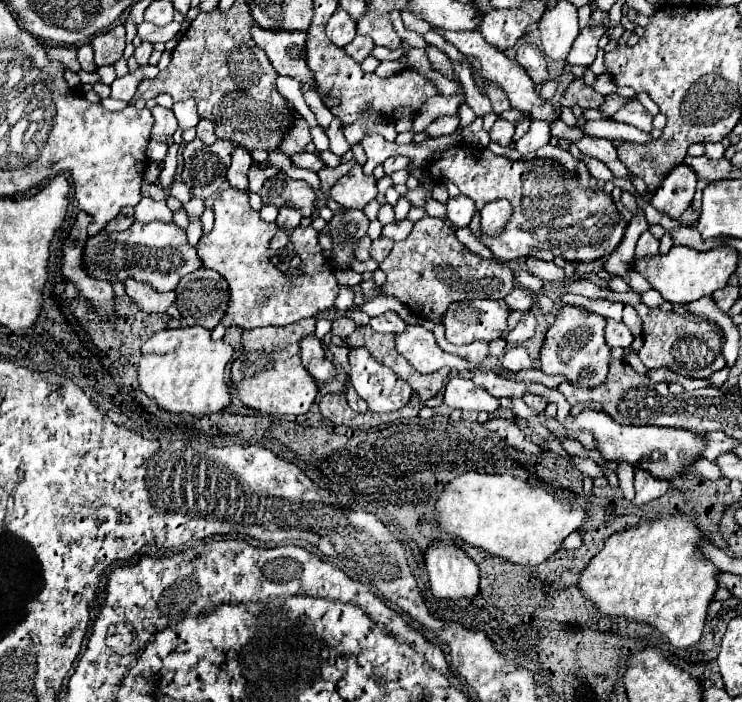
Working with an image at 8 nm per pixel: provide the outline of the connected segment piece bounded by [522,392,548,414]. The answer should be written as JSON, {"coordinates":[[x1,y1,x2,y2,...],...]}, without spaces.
{"coordinates":[[526,392,522,398,524,398,524,402,526,402,532,410,536,410,536,414,542,414,542,410,544,410,544,408,546,408,546,404,548,404,548,400,546,400,546,398,536,396,536,394,530,394,530,392]]}

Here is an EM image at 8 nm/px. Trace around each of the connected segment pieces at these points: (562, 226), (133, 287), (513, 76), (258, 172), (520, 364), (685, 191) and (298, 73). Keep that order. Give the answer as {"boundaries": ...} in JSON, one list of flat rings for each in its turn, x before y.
{"boundaries":[[[458,146,454,150,444,150,442,158,432,162,430,174,436,180,454,182,462,194,466,194,468,198,474,200,478,212,482,210,482,206,486,202,492,202,498,198,510,200,512,216,498,236,484,236,480,232,480,216,474,216,470,222,470,230,478,238,484,238,484,242,492,250,494,258,498,258,502,262,528,256,530,248,550,250,550,252,554,252,554,256,560,256,570,262,592,262,592,260,610,256,624,238,626,220,618,212,612,196,606,194,602,188,588,190,584,186,578,186,576,174,570,174,560,162,550,160,550,158,534,158,534,160,516,160,514,162,504,156,496,156,494,152,462,152,462,148]],[[134,278,124,282,124,290,144,312,166,312,166,308,176,300,176,292,156,292,150,284]],[[438,30,450,44,454,44,462,54,470,54,470,56,476,56,480,62,482,62,482,76,488,78,490,82,502,86,512,102,512,108,514,110,524,110,524,112,530,112,532,118,538,118,538,120,546,120,546,122,554,122,558,118,558,112,556,108,548,102,548,100,542,100,534,82,530,80,530,76,526,74,526,70,522,70,522,66,516,62,516,60,510,60,504,52,500,50,494,50,484,38,482,34,478,32,454,32,454,30]],[[253,163,248,172,250,191,258,193,263,187,265,181,279,173,279,169,268,167,264,170,259,169,256,163]],[[512,346,506,350,504,358,502,358,502,366,506,370,512,370,512,372,520,372,520,370,528,370,532,368,532,360,526,352,524,346]],[[676,166,664,178,662,186,658,186,650,204,658,212,664,212,676,220,690,206,690,202,694,198,696,182,698,182,698,178,690,166]],[[254,24,252,38,266,52,276,74,296,78,300,84,310,84,314,90,314,76,306,66,306,32,264,30]]]}

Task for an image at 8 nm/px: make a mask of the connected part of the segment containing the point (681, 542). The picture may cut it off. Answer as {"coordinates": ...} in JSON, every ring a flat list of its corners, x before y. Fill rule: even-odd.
{"coordinates":[[672,514,672,516,658,516,648,520,646,524,638,524,630,530,612,534,604,548,592,558,590,566,582,572,578,586,582,592,592,598,592,602,604,614,614,616,628,616,638,622,652,624,662,634,668,636,670,644,676,648,688,648,696,644,702,636,702,628,706,622,706,610,714,592,718,590,718,576,720,570,704,558,700,550,700,542,704,540,704,532,700,530,694,516,686,514]]}

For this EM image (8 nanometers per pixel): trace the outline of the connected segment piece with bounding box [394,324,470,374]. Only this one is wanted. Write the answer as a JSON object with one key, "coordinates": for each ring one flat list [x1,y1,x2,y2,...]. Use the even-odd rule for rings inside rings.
{"coordinates":[[406,324,402,334,394,334,394,344,398,354,402,354,420,374,430,374,440,370,440,366,450,366,456,372,470,372,470,364,454,354,444,352,432,332,422,326]]}

